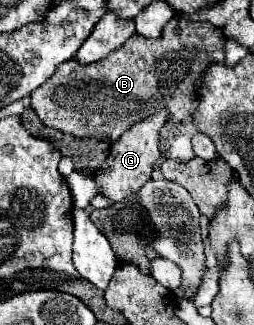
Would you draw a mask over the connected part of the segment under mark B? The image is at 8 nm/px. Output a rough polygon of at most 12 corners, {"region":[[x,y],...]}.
{"region":[[173,16],[109,56],[61,64],[31,94],[51,128],[121,138],[193,120],[225,36]]}

